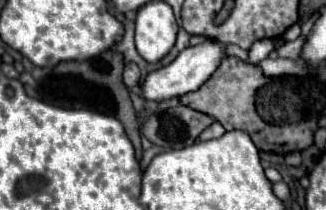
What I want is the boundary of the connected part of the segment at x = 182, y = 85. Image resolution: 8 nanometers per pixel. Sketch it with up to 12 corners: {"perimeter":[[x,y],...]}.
{"perimeter":[[219,40],[189,46],[151,72],[147,100],[183,96],[211,78],[225,58]]}

